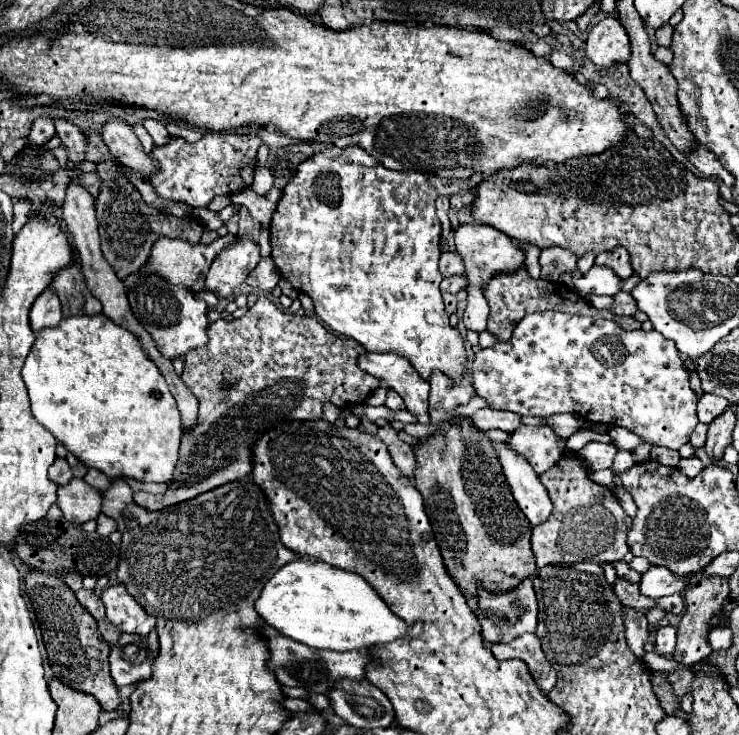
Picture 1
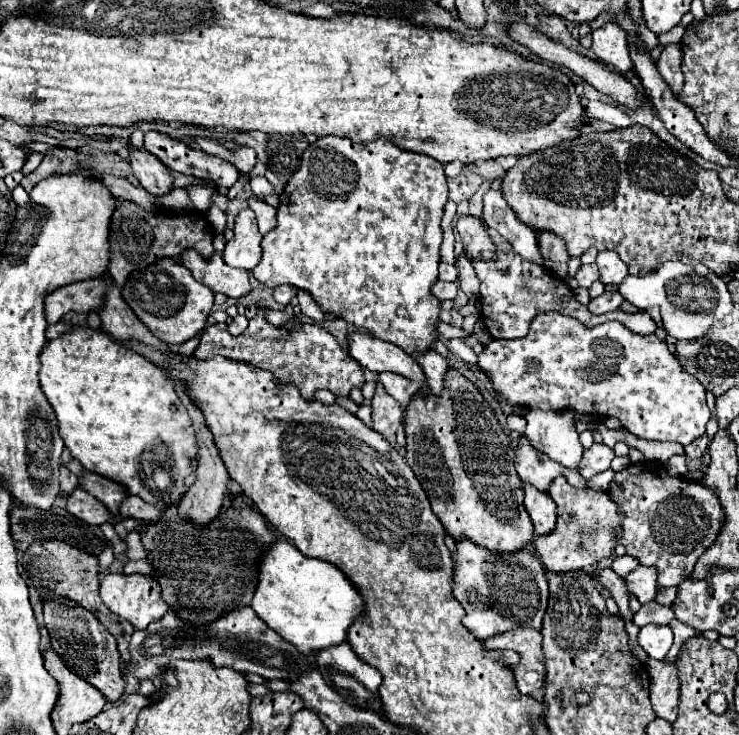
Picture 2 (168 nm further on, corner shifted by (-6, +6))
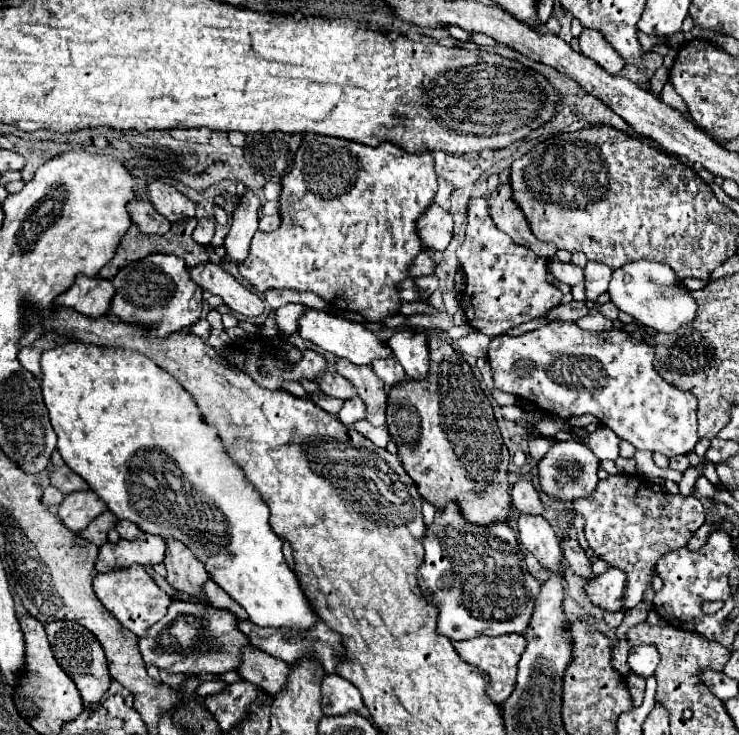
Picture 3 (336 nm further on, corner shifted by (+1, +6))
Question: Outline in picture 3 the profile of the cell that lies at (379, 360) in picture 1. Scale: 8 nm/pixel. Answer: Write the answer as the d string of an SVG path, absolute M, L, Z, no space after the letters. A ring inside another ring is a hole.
M305 309L303 315L299 317L299 335L315 345L319 345L323 351L333 353L337 357L349 359L355 365L369 365L375 359L385 359L391 355L391 349L387 349L375 333L371 333L369 329L365 329L361 323L343 319L343 317L335 317L329 315L325 311L317 311L317 309Z

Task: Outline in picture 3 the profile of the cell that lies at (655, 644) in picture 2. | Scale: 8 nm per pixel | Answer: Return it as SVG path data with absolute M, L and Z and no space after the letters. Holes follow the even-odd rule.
M639 645L629 651L627 663L631 667L631 673L639 677L651 677L659 665L659 653L653 645Z

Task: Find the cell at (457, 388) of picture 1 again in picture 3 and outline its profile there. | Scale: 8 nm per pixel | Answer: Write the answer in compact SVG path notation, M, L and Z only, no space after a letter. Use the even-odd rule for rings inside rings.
M401 329L389 339L391 351L411 379L423 379L429 371L429 355L425 341L427 333L417 333L411 329Z

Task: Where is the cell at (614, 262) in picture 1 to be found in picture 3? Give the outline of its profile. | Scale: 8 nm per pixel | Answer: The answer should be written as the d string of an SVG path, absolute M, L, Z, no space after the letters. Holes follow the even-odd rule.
M589 261L585 265L585 297L587 297L587 301L595 301L599 295L603 295L607 291L611 273L613 273L613 269L603 263Z

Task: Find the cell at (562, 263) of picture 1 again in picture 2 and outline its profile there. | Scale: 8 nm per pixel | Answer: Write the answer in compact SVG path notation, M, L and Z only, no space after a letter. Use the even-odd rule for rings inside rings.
M540 233L538 241L540 241L542 255L546 259L550 259L550 261L564 261L564 263L570 259L570 255L566 251L566 243L560 237L556 237L552 233Z

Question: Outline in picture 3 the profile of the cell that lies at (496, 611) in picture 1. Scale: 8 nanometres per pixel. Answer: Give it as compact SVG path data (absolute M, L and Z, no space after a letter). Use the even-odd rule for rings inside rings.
M449 503L443 511L435 513L433 525L425 527L423 549L423 565L419 567L417 575L419 589L423 589L423 597L427 597L429 603L435 603L435 607L439 609L439 635L449 637L451 641L463 641L479 635L497 637L507 633L525 633L541 583L535 581L523 565L523 551L519 547L517 533L509 523L501 521L495 525L469 525L467 521L463 521L459 505Z

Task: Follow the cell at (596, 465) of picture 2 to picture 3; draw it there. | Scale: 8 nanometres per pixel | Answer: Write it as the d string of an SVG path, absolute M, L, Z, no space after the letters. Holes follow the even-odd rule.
M565 441L565 443L555 443L539 461L537 469L539 469L539 487L545 495L549 495L555 501L575 501L579 497L589 497L595 489L595 485L599 483L597 477L597 467L599 461L597 457L585 447L585 445L575 445L577 453L575 453L575 461L573 461L573 441Z

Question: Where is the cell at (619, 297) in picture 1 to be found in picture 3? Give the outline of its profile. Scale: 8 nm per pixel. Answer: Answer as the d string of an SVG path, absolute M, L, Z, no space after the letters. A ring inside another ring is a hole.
M571 301L567 305L557 305L555 309L551 309L551 313L547 313L545 319L549 321L571 321L575 323L577 319L585 317L589 313L585 301Z

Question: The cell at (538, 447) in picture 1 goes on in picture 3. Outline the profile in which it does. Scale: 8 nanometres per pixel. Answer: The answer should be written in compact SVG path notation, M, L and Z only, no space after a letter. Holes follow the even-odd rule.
M521 477L513 485L513 489L511 489L511 503L513 503L513 507L519 513L531 513L531 515L541 515L543 513L543 503L539 499L537 487L527 477Z

